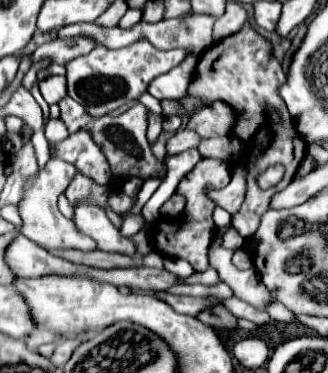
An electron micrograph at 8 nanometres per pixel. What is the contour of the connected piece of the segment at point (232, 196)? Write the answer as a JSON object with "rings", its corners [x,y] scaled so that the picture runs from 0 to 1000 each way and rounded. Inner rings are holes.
{"rings":[[[729,445],[729,456],[710,456],[704,488],[680,504],[680,509],[649,509],[643,536],[686,558],[698,574],[716,574],[716,563],[729,558],[729,547],[741,547],[741,509],[747,509],[747,483],[741,483],[741,450]]]}

